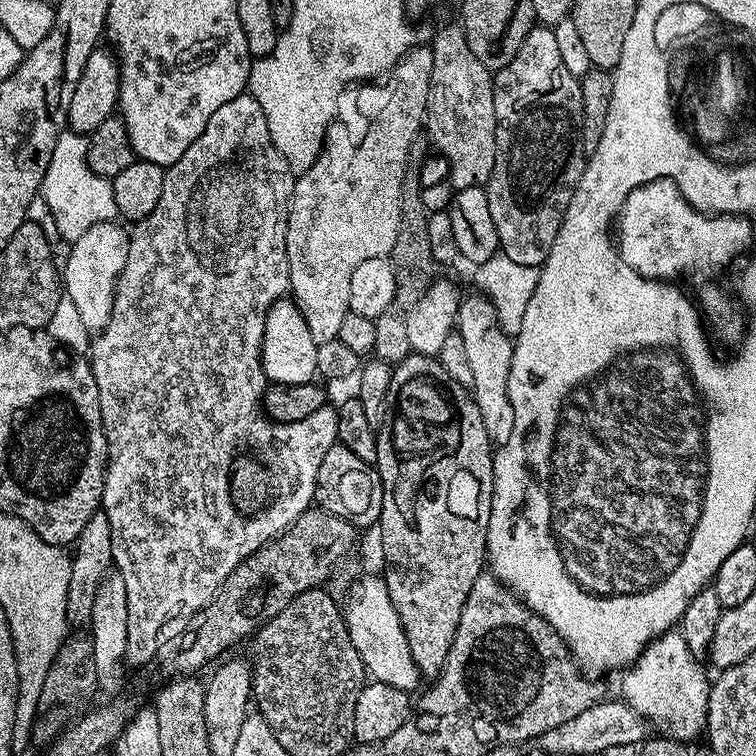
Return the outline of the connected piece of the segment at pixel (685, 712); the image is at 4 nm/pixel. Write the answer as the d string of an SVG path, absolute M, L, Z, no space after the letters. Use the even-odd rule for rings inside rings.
M678 630L664 632L655 640L650 641L644 648L644 652L623 673L620 680L620 692L624 703L629 704L639 716L643 716L649 725L657 728L657 733L665 737L681 742L693 742L705 735L708 727L708 690L710 676L704 673L701 661L686 646L686 638Z

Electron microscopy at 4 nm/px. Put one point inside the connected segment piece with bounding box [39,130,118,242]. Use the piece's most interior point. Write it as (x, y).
(76, 198)

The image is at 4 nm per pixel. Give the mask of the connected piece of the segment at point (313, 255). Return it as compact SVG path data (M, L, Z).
M413 46L409 52L397 59L391 65L390 71L379 82L368 82L356 96L356 108L360 111L360 116L364 119L364 137L361 140L340 141L340 136L336 130L329 131L326 143L322 151L317 155L314 166L303 169L295 177L292 185L292 197L288 200L288 221L286 222L286 262L288 263L288 287L291 299L300 307L302 318L306 318L306 326L310 326L310 338L319 345L330 342L336 338L338 330L342 327L342 318L346 318L350 306L350 274L362 262L367 262L370 258L391 257L392 247L398 239L398 222L400 221L400 195L402 194L402 182L404 181L404 167L406 158L410 150L410 142L422 131L422 125L426 120L428 111L428 95L430 94L430 70L434 70L434 54L431 47Z

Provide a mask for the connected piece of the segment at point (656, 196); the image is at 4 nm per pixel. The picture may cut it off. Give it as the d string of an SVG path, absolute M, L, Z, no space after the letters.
M658 178L654 182L646 182L634 190L626 198L626 202L620 208L618 217L618 251L621 258L630 266L638 275L643 276L646 280L663 280L665 282L679 281L679 276L684 280L689 280L692 284L700 284L696 288L695 295L698 297L698 304L705 313L706 320L710 325L711 331L716 331L715 339L717 341L725 340L731 346L739 345L743 340L746 331L746 316L743 311L728 312L732 304L728 301L728 296L716 284L708 284L715 276L720 276L724 268L732 264L735 256L740 256L752 244L753 221L746 219L744 216L730 216L727 214L709 214L699 212L690 202L686 202L684 195L678 190L678 186L672 180Z

